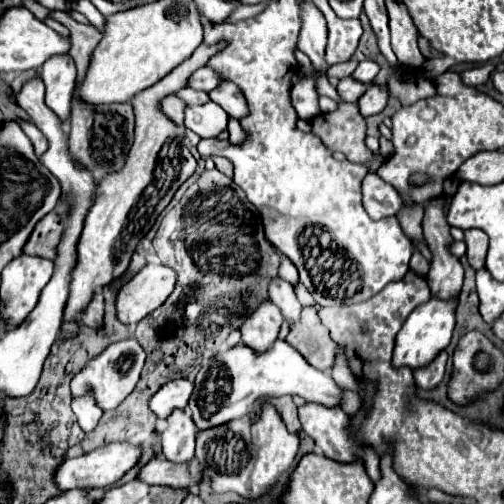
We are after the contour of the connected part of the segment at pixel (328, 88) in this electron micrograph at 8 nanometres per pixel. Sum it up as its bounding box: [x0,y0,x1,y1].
[318,77,342,103]

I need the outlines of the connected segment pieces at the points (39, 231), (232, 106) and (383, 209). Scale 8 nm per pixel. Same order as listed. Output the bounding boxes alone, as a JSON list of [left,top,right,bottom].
[[24,211,64,259],[210,83,248,121],[362,175,402,221]]

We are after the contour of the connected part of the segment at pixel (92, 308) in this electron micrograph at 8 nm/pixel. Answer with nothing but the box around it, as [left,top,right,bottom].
[82,289,104,329]

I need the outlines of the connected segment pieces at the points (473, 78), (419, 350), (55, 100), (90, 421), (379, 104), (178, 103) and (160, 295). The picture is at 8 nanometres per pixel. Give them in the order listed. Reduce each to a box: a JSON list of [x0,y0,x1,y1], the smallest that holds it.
[[462,63,494,87],[392,297,456,371],[42,55,76,121],[72,393,102,435],[358,85,390,117],[162,97,186,125],[116,265,176,323]]

